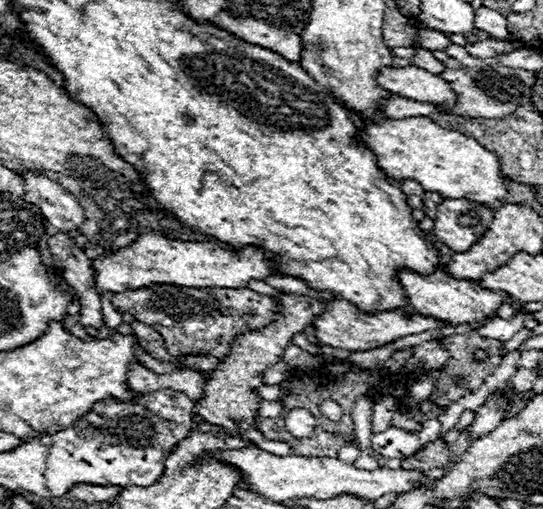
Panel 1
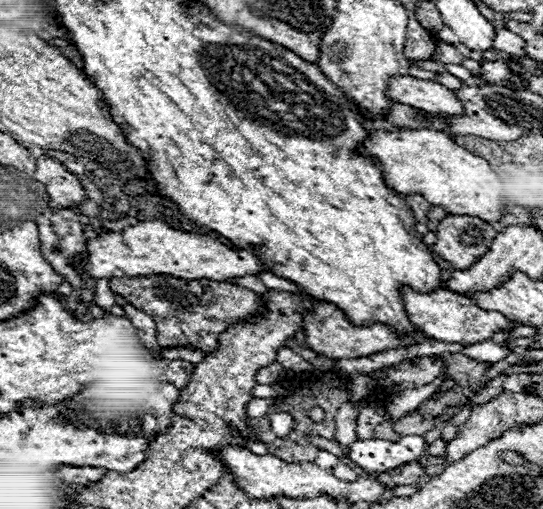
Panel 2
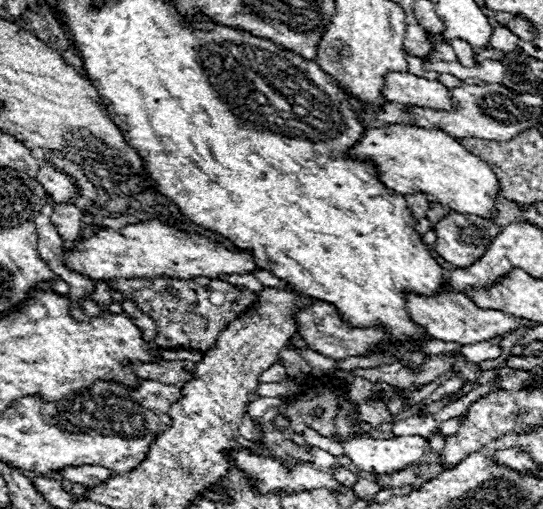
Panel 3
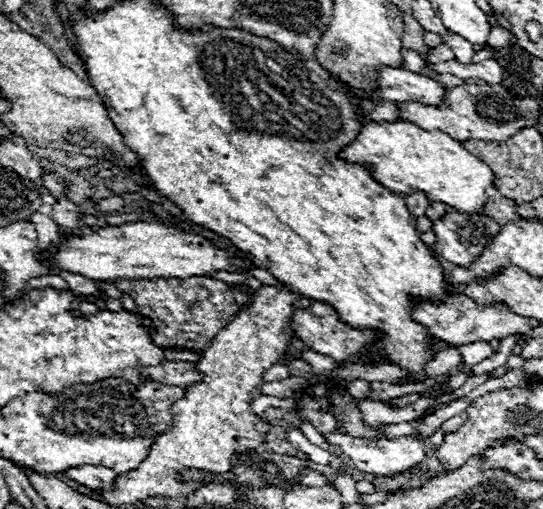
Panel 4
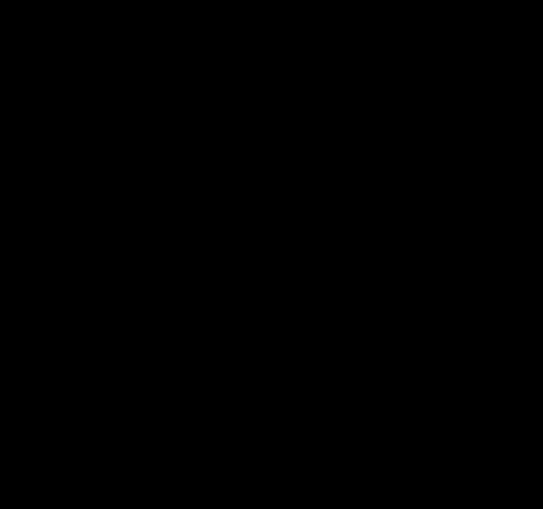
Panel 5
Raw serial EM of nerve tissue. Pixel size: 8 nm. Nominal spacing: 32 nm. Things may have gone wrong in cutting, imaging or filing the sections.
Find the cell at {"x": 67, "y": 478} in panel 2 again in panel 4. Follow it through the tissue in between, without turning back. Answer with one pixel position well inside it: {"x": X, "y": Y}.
{"x": 93, "y": 478}

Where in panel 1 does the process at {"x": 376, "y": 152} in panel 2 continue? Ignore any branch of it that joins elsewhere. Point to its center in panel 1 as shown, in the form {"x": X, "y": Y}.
{"x": 457, "y": 166}

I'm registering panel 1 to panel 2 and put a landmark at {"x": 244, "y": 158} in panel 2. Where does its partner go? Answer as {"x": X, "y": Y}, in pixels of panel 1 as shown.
{"x": 235, "y": 161}

